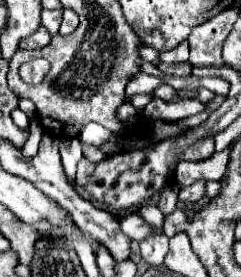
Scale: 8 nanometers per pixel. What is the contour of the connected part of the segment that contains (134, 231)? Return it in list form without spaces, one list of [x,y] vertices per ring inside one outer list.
[[[129,215],[121,221],[121,231],[133,239],[133,241],[141,241],[149,235],[149,227],[145,225],[145,221],[139,215]]]

